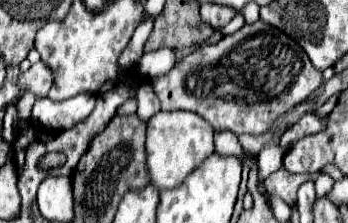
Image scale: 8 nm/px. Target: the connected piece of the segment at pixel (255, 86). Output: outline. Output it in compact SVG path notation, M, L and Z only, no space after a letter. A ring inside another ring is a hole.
M262 20L242 26L238 32L224 36L216 44L198 46L194 52L184 56L168 74L152 80L154 94L158 96L162 110L190 110L208 120L216 132L230 130L234 134L254 134L254 136L268 132L274 116L278 118L286 110L304 102L320 84L322 84L322 72L312 66L306 52L288 34L268 26ZM252 108L264 112L254 114Z

